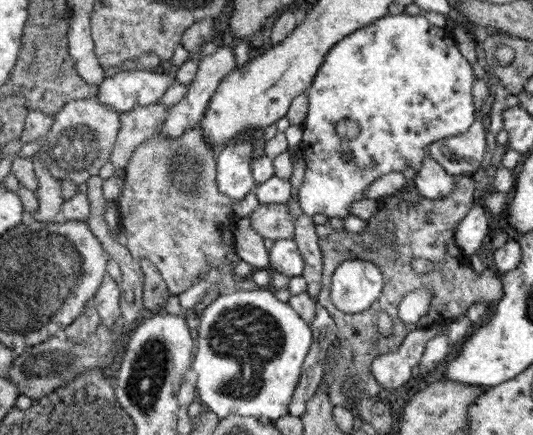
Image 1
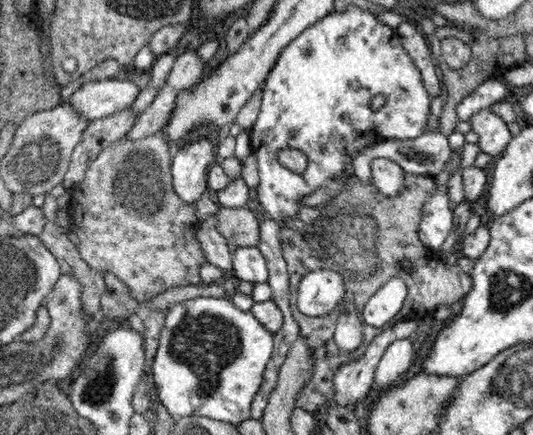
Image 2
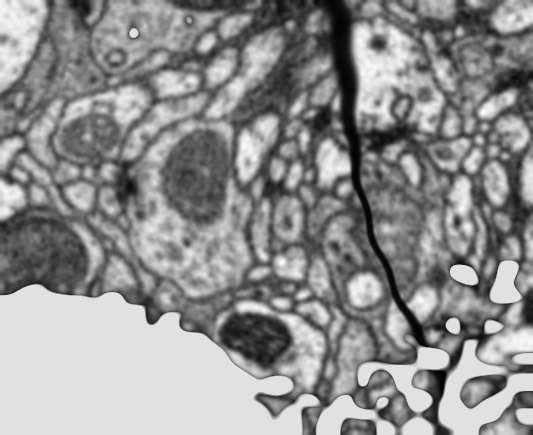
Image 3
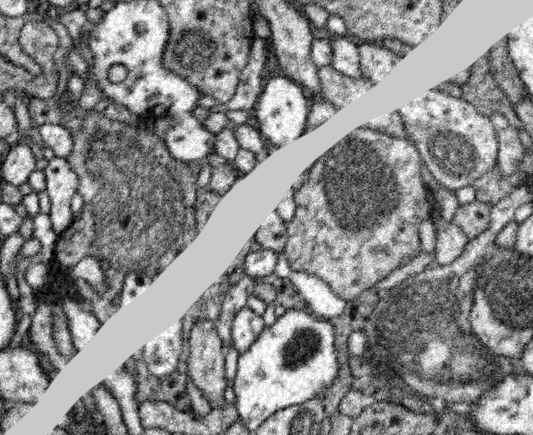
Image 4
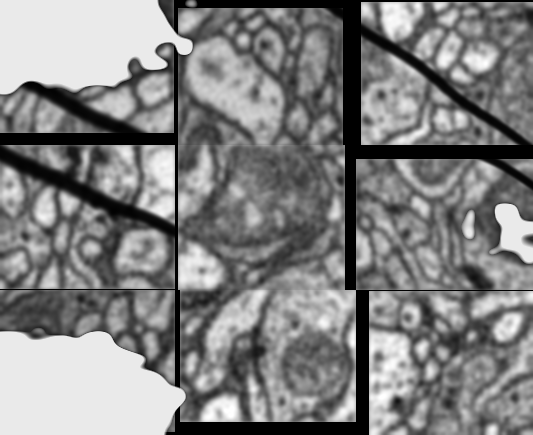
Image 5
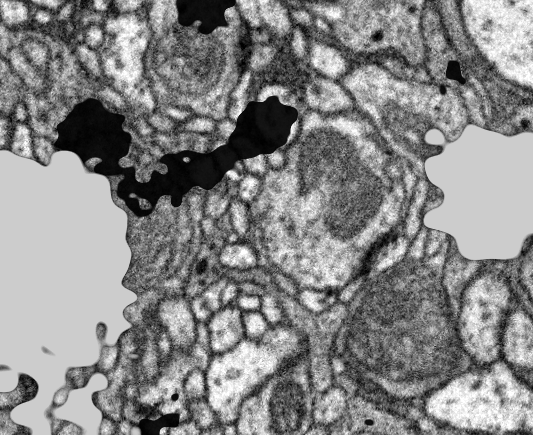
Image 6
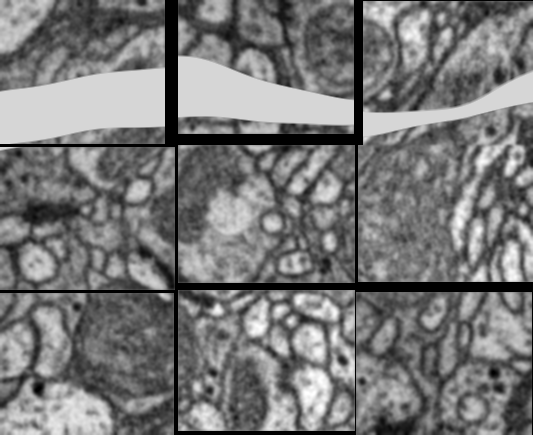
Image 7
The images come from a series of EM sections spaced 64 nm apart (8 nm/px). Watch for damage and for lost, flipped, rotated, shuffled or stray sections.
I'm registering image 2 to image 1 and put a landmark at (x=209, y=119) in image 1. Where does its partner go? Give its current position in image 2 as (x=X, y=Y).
(x=163, y=129)

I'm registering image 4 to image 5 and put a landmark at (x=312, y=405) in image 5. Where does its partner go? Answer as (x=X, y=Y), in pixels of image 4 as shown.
(x=190, y=86)

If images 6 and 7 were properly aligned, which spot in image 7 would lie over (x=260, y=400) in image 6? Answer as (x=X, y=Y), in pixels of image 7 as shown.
(x=273, y=409)

